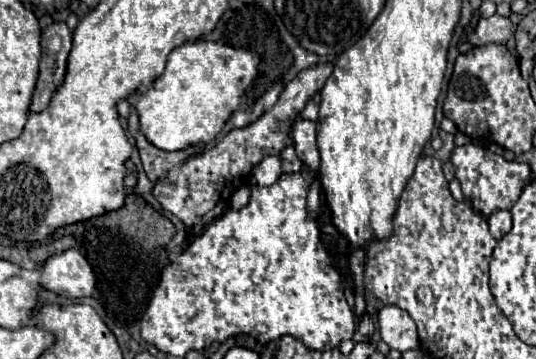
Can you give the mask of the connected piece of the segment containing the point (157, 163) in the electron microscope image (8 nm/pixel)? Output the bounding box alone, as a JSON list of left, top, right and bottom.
[127,95,193,183]

